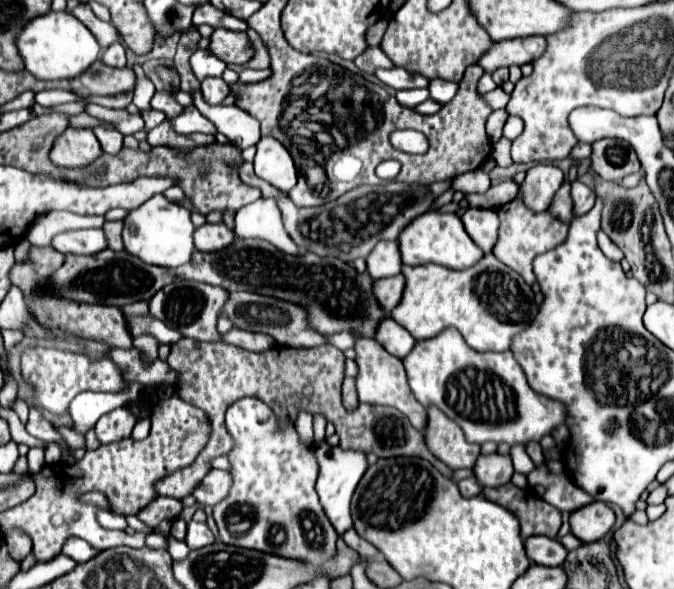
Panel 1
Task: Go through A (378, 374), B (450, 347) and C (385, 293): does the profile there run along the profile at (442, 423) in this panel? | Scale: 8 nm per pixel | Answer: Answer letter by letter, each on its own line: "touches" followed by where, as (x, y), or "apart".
A: touches (427, 421)
B: touches (455, 423)
C: apart

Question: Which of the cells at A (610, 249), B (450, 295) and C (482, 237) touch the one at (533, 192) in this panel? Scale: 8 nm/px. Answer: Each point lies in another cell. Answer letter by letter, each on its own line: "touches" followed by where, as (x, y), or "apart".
A: apart
B: apart
C: apart

